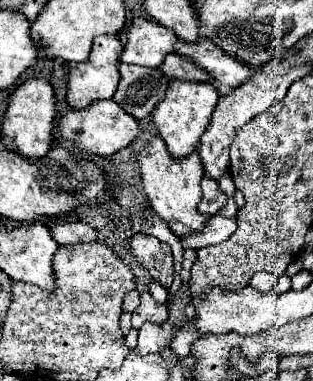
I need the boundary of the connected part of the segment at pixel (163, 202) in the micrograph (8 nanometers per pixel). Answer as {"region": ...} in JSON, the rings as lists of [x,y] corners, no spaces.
{"region":[[[153,136],[147,148],[139,152],[137,160],[141,166],[141,180],[143,180],[147,198],[151,202],[151,208],[169,224],[171,232],[177,238],[185,238],[189,234],[203,230],[203,226],[209,222],[209,216],[197,210],[203,196],[203,190],[201,190],[203,170],[201,170],[201,160],[197,158],[197,152],[189,154],[183,160],[175,160],[169,156],[165,142],[159,136]]]}

